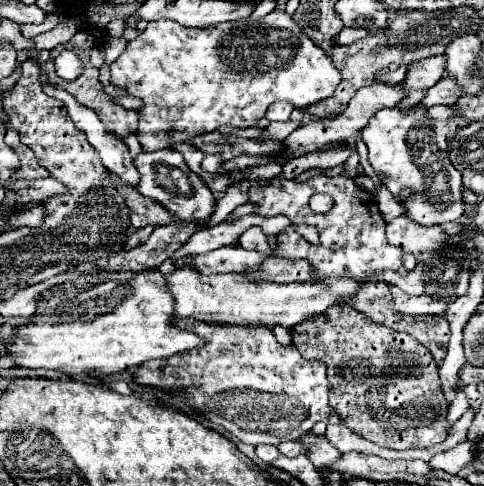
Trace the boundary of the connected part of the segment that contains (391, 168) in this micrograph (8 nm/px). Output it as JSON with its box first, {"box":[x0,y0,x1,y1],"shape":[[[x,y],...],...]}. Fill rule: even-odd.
{"box":[361,108,467,226],"shape":[[[383,108],[375,112],[361,132],[361,138],[369,148],[369,162],[381,176],[381,182],[393,196],[401,196],[405,190],[409,192],[409,196],[399,202],[405,208],[405,216],[421,226],[455,222],[465,212],[467,204],[463,200],[461,172],[447,158],[447,142],[455,136],[457,128],[457,120],[429,120],[425,108],[409,114],[397,108]]]}

